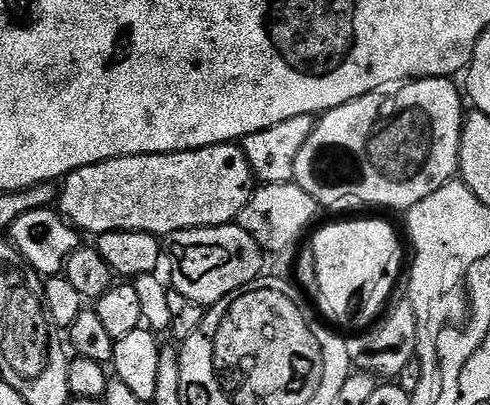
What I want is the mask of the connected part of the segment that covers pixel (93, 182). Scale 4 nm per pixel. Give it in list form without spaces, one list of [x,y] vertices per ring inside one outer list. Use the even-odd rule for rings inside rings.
[[[235,142],[219,143],[213,147],[165,155],[127,155],[71,171],[64,176],[58,191],[58,211],[73,227],[84,233],[89,231],[92,237],[111,231],[141,231],[147,235],[167,237],[175,231],[195,227],[229,226],[239,220],[253,190],[254,176],[244,156],[243,146]]]

